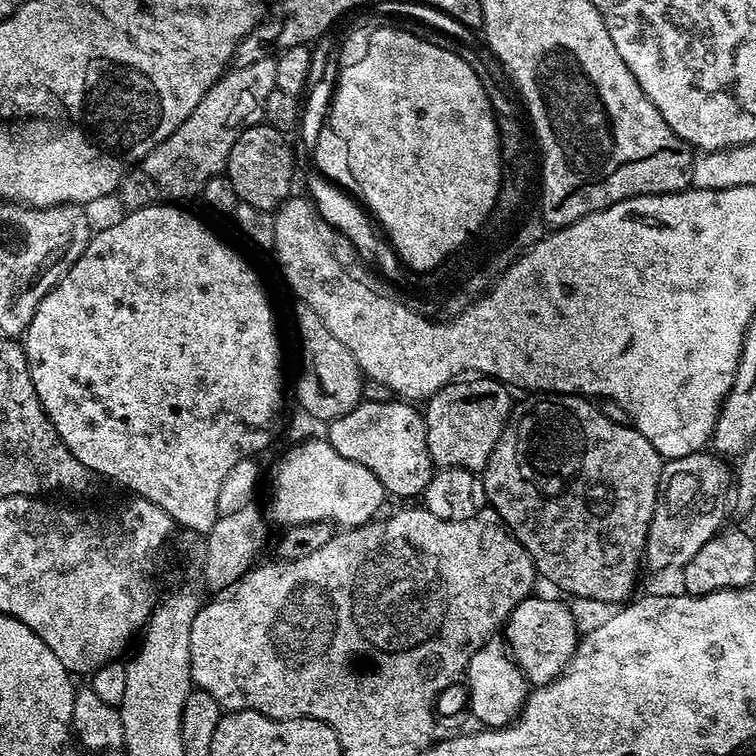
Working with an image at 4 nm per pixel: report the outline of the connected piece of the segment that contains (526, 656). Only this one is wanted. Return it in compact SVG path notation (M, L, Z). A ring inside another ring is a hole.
M533 594L526 597L508 616L502 636L508 639L507 651L524 672L529 685L543 686L557 680L572 664L582 639L582 632L576 629L575 614L562 601L547 600L544 596Z

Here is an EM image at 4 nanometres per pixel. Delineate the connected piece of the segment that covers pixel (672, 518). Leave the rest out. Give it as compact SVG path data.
M708 450L667 461L670 475L663 485L656 518L648 531L647 567L683 569L725 527L728 499L734 496L734 472L731 467L728 469L728 464L727 459Z

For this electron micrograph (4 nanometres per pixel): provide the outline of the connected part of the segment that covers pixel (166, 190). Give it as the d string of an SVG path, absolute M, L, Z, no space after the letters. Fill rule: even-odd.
M275 59L259 60L250 66L233 67L198 102L198 106L153 150L125 176L118 189L118 197L125 209L145 208L151 204L171 204L199 197L208 180L215 180L228 167L228 155L247 128L261 123L264 103L276 91Z

